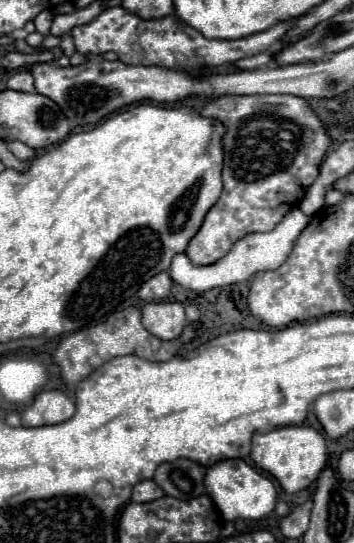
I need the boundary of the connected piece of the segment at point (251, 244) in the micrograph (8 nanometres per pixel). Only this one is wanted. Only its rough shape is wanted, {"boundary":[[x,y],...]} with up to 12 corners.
{"boundary":[[293,208],[271,232],[237,240],[217,264],[185,254],[169,276],[205,292],[247,282],[287,260],[309,216]]}

